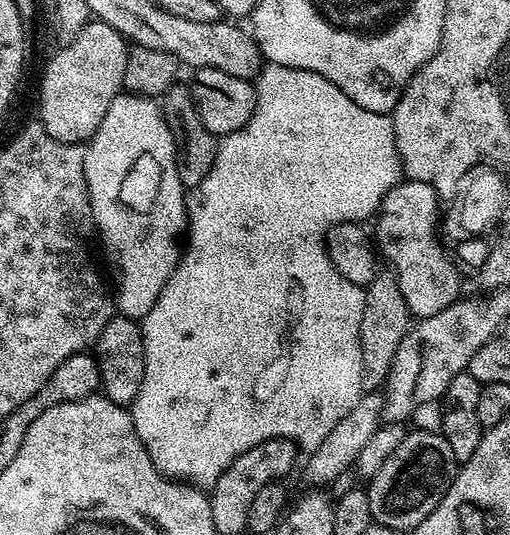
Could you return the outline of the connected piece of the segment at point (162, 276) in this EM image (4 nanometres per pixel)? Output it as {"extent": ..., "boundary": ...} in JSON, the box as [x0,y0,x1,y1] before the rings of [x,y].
{"extent":[84,91,188,319],"boundary":[[[123,91],[118,94],[112,107],[108,107],[104,123],[100,123],[85,146],[85,151],[84,175],[92,203],[94,228],[97,236],[102,236],[102,245],[106,248],[106,257],[111,267],[117,269],[116,283],[112,285],[112,300],[121,316],[141,319],[148,315],[148,311],[152,311],[152,307],[156,307],[156,299],[160,299],[160,293],[164,291],[172,271],[177,267],[180,246],[188,228],[188,193],[178,174],[179,146],[157,100]]]}

